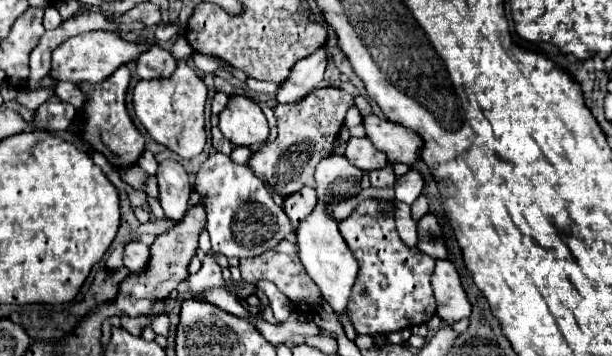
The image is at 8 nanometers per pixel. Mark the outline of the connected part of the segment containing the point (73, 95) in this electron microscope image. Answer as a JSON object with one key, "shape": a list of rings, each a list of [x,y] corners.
{"shape":[[[57,81],[53,87],[53,95],[65,103],[71,103],[75,109],[79,109],[79,105],[83,105],[83,101],[85,101],[79,87],[75,87],[69,81]]]}

